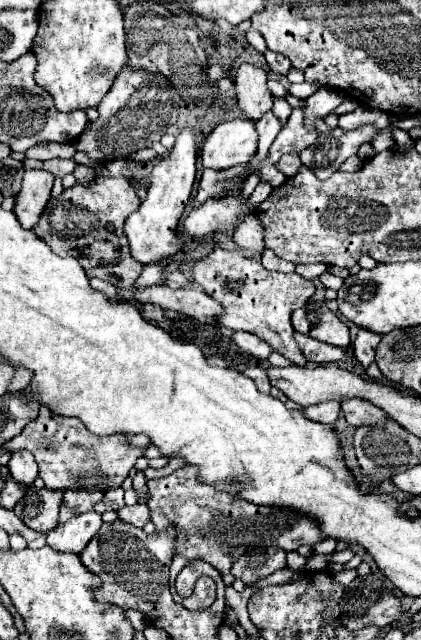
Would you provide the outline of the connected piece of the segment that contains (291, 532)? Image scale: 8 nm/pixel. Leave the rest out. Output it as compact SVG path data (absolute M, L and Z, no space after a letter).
M192 464L178 468L170 476L148 480L148 508L152 522L160 532L168 524L176 526L176 556L170 566L170 578L174 580L188 560L200 558L212 564L220 574L230 572L230 566L244 550L252 546L278 546L286 552L298 550L304 544L316 544L324 540L318 522L300 514L292 508L280 506L260 506L238 498L236 492L218 490L212 484L196 480L196 468Z

